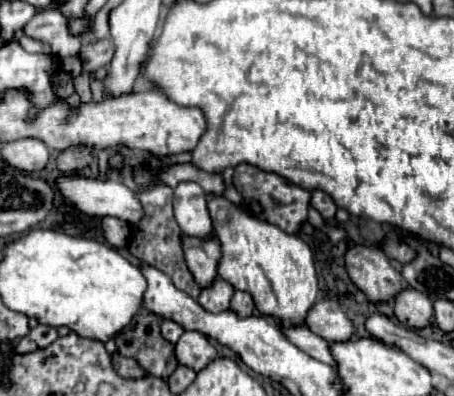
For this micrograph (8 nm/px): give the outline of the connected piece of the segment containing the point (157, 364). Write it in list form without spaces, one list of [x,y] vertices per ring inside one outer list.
[[[147,310],[137,312],[131,322],[115,336],[117,350],[123,356],[133,356],[151,376],[167,380],[175,366],[175,346],[161,336],[159,318]]]

